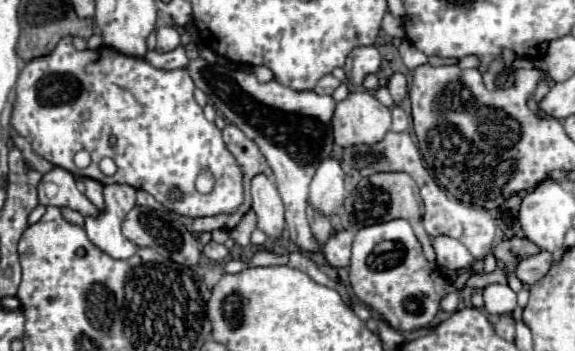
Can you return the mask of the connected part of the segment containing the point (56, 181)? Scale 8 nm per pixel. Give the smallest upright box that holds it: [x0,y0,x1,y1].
[39,168,99,218]

